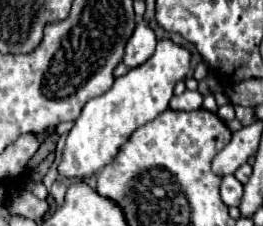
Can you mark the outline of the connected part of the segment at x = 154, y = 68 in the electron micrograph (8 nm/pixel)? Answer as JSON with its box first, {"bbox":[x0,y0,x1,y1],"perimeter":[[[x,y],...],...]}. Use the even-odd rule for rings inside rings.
{"bbox":[59,39,191,181],"perimeter":[[[159,39],[155,53],[143,65],[117,77],[107,93],[87,101],[79,119],[67,135],[59,173],[77,181],[99,173],[101,167],[105,167],[113,159],[117,149],[129,139],[129,135],[139,125],[153,121],[159,113],[163,113],[169,107],[173,89],[179,81],[185,79],[185,75],[189,73],[189,65],[191,53],[185,47],[175,45],[171,39]]]}

